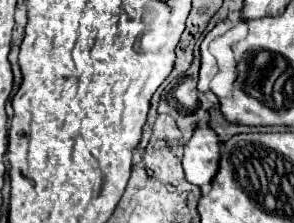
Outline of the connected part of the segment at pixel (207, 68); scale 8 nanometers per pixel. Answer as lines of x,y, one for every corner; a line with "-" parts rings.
215,32
207,34
205,40
203,40
203,44
201,44
201,72
199,72
199,84
197,84
197,88
199,88
201,92
209,92
209,80
211,80
211,78
215,76
215,72
217,72
215,58
213,58
213,54
209,52
209,42
215,38
213,34
215,34

